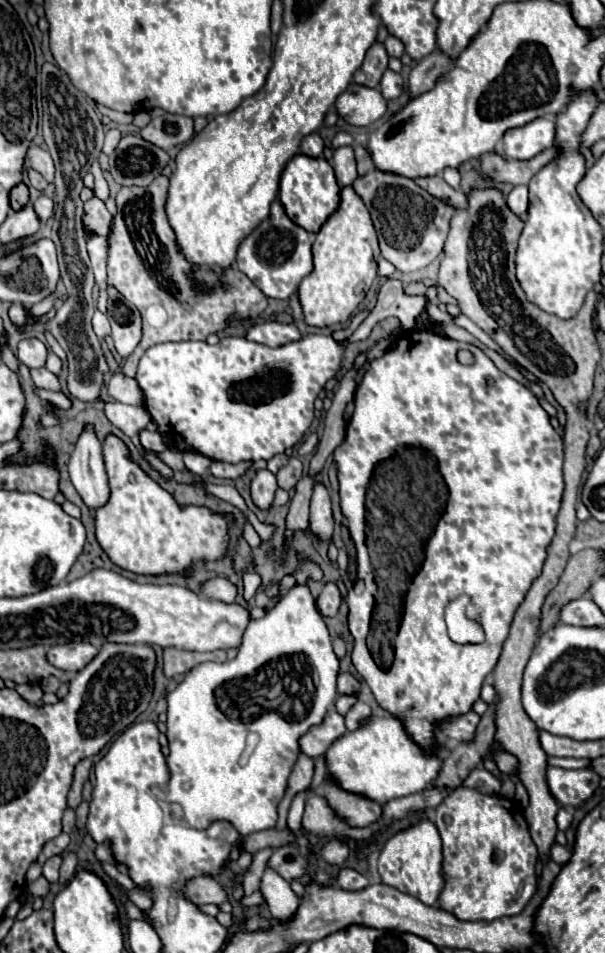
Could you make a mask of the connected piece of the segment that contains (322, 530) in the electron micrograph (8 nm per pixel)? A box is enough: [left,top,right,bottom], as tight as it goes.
[309,484,333,540]

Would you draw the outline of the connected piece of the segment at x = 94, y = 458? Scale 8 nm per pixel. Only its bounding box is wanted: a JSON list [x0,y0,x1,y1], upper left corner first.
[69,428,111,510]

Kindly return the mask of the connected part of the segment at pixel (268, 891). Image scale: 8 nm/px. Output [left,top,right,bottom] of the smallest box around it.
[259,868,299,924]

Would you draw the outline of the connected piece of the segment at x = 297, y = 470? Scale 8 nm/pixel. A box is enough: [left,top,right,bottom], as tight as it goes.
[277,458,301,490]

